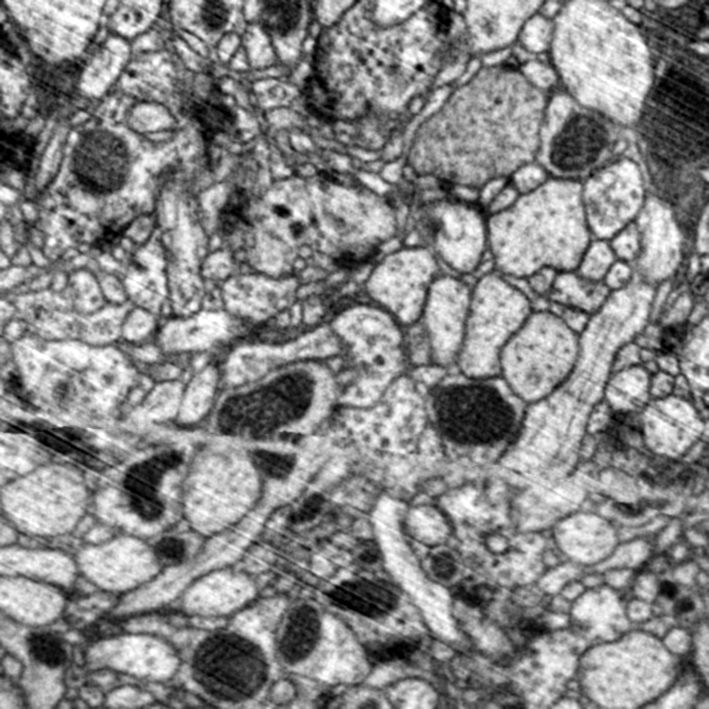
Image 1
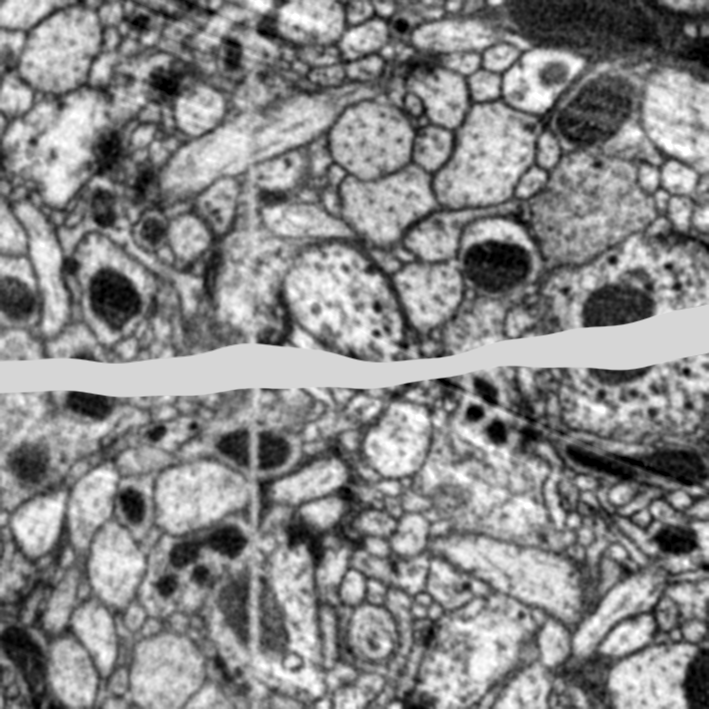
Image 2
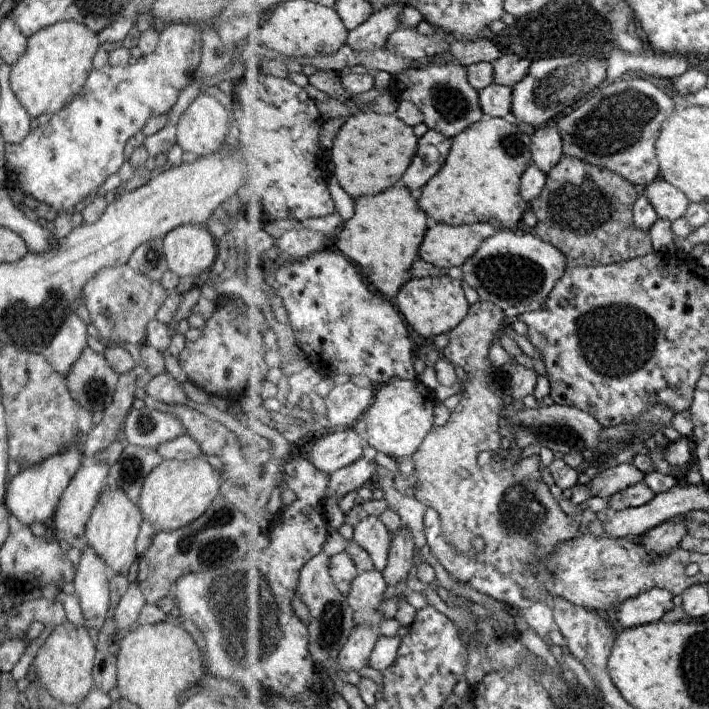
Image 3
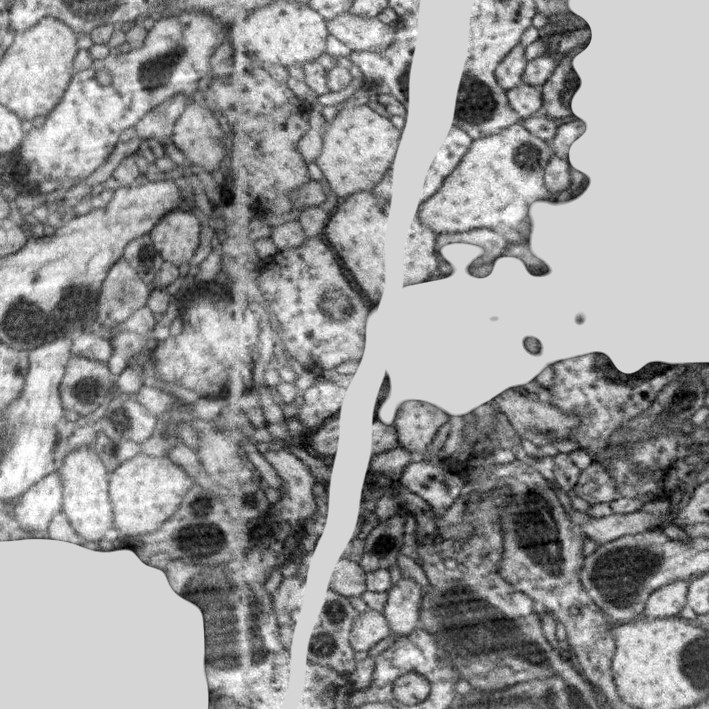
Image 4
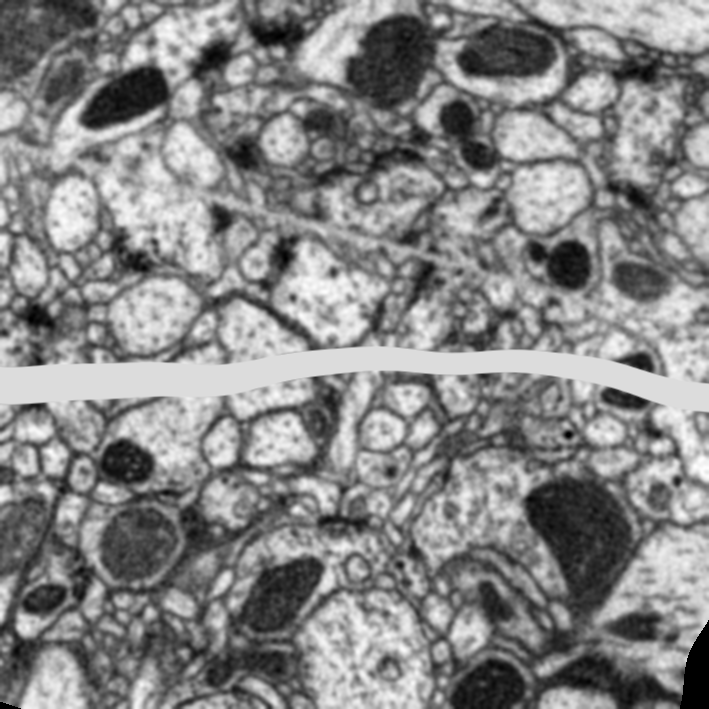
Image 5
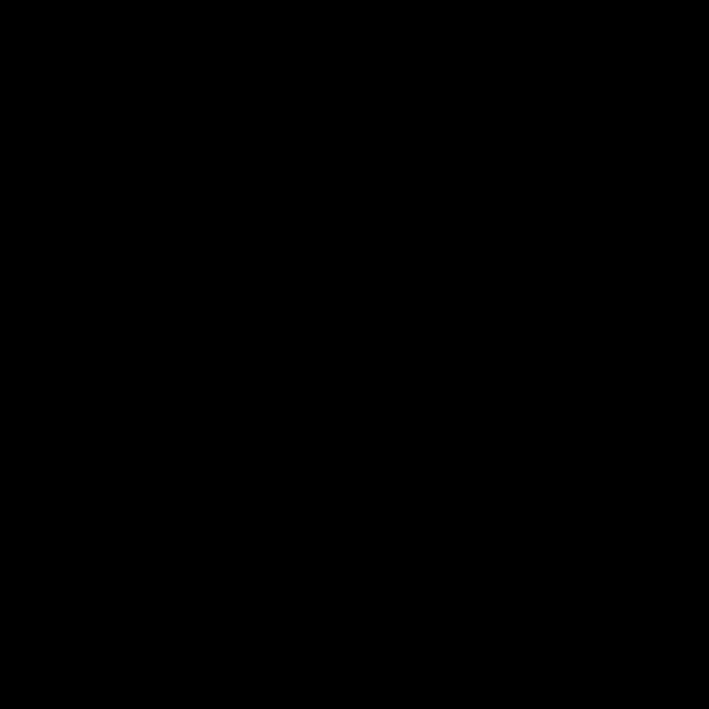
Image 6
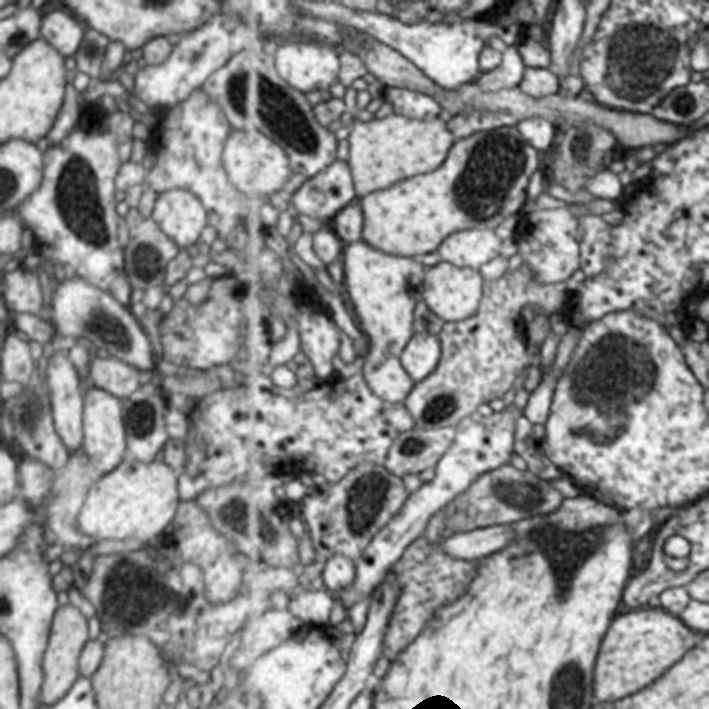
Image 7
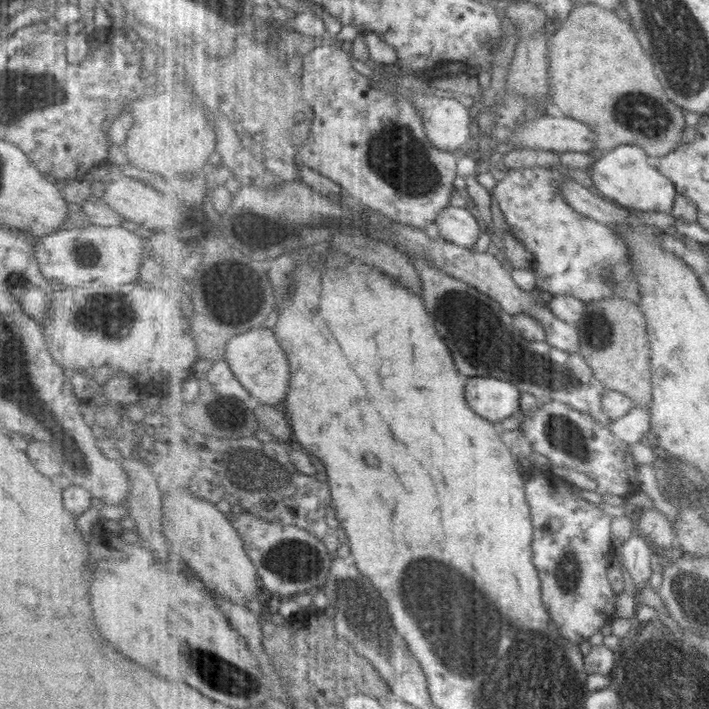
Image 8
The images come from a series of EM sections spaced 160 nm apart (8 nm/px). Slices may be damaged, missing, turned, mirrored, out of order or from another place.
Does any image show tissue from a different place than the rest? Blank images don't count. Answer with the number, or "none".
8

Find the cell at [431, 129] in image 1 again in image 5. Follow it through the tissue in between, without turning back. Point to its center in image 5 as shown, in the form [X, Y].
[135, 547]

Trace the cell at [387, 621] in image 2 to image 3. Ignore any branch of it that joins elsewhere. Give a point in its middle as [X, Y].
[365, 595]

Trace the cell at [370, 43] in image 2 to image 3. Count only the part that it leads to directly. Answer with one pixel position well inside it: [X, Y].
[371, 36]

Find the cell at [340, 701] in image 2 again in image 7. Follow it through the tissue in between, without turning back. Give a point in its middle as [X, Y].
[338, 570]

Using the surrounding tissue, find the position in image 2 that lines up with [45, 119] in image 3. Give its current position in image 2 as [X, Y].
[44, 105]

